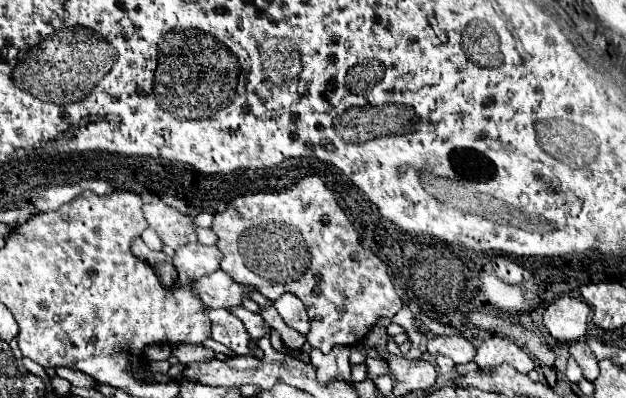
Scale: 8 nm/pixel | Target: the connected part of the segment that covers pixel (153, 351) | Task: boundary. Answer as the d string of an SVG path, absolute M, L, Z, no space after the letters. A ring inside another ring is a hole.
M149 345L145 349L145 359L147 361L161 361L161 359L169 359L171 355L171 345Z

